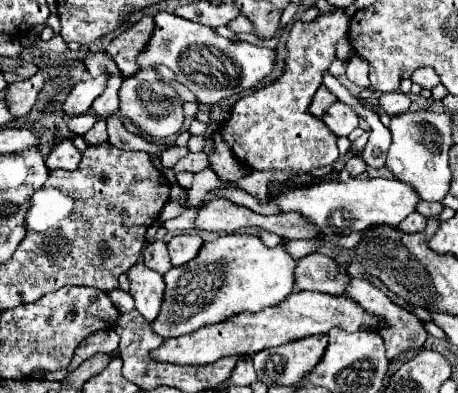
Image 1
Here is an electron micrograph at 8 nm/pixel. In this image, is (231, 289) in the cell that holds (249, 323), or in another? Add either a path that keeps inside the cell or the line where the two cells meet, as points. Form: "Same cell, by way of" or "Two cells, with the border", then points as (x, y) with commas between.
Two cells, with the border (206, 326), (224, 321), (234, 314), (244, 313), (245, 311), (258, 313), (260, 310), (264, 310), (264, 308), (279, 306), (283, 302)

